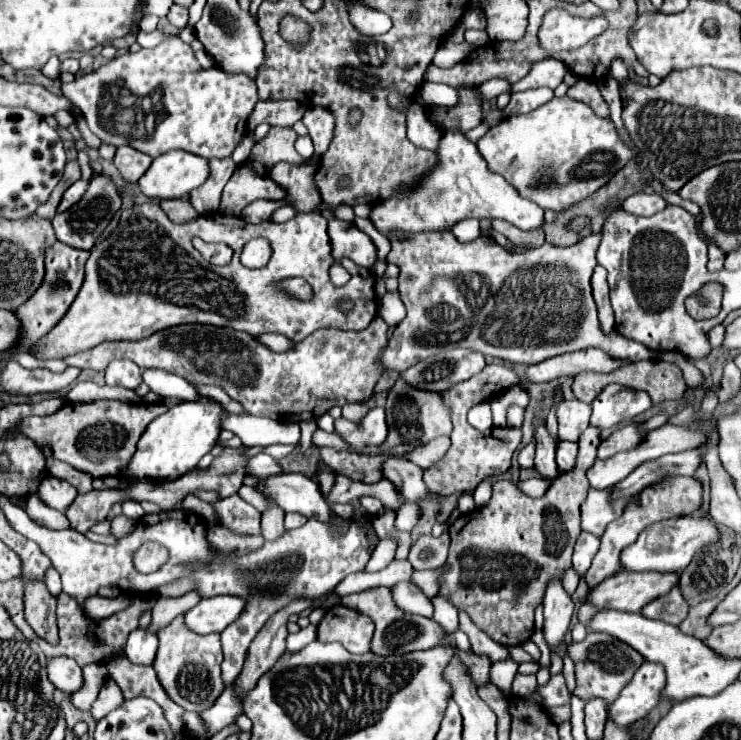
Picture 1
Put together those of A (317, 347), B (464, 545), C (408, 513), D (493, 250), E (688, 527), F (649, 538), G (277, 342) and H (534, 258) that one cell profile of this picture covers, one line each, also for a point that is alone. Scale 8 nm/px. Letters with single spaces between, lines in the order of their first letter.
A
B
C
D H
E F
G

